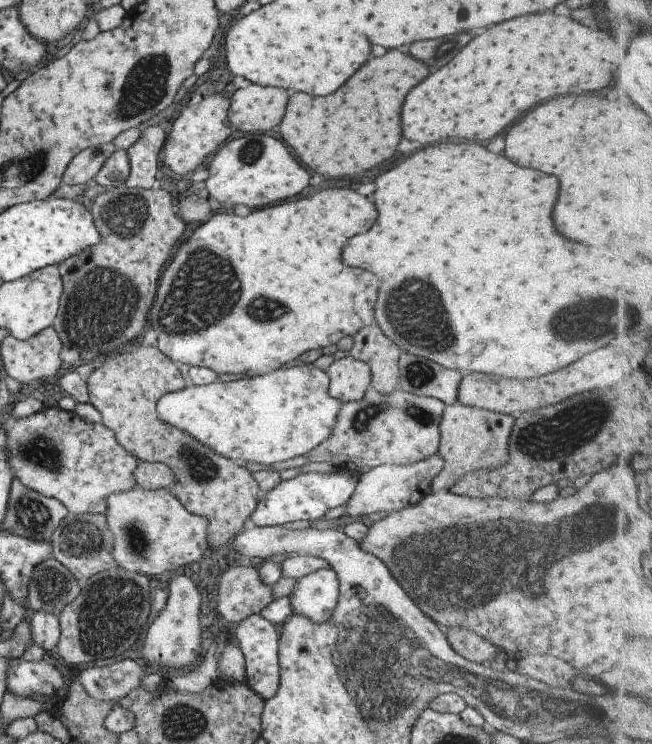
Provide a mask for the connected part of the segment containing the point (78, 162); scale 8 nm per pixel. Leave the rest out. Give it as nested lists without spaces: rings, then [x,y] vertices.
[[[113,143],[87,147],[69,161],[60,178],[61,185],[85,185],[94,178],[105,159],[117,150]]]

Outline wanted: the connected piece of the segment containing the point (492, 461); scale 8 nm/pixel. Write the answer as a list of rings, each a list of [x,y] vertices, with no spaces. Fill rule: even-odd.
[[[455,403],[445,405],[439,421],[440,441],[435,454],[442,458],[441,470],[430,482],[431,493],[449,490],[464,474],[490,471],[504,465],[509,458],[508,436],[514,417]]]

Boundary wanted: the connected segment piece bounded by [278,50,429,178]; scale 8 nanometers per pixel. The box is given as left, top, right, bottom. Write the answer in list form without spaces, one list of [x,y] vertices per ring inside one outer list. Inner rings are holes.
[[[387,50],[381,58],[369,58],[341,88],[323,98],[293,94],[280,120],[282,142],[313,172],[325,178],[353,178],[371,170],[395,154],[401,138],[399,108],[405,94],[429,74],[427,66],[399,50]]]

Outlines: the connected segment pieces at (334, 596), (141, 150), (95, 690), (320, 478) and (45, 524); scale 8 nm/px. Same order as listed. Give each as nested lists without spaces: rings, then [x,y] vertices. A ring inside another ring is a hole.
[[[331,567],[318,568],[295,579],[288,595],[291,615],[306,618],[315,625],[328,620],[338,600],[338,583]]]
[[[159,125],[148,126],[140,129],[137,140],[126,148],[130,171],[124,183],[128,187],[150,189],[153,186],[165,135]]]
[[[132,659],[109,661],[107,665],[99,664],[81,670],[76,676],[81,688],[89,696],[98,701],[113,703],[117,706],[118,700],[130,690],[139,687],[148,669]]]
[[[345,470],[299,473],[291,479],[280,481],[270,491],[261,494],[249,522],[258,527],[280,527],[287,522],[317,520],[331,508],[344,505],[353,494],[357,481],[358,474]]]
[[[17,477],[11,481],[6,504],[6,513],[2,520],[2,527],[16,535],[32,539],[49,539],[50,534],[57,528],[68,510],[53,497],[46,497],[19,482]]]

